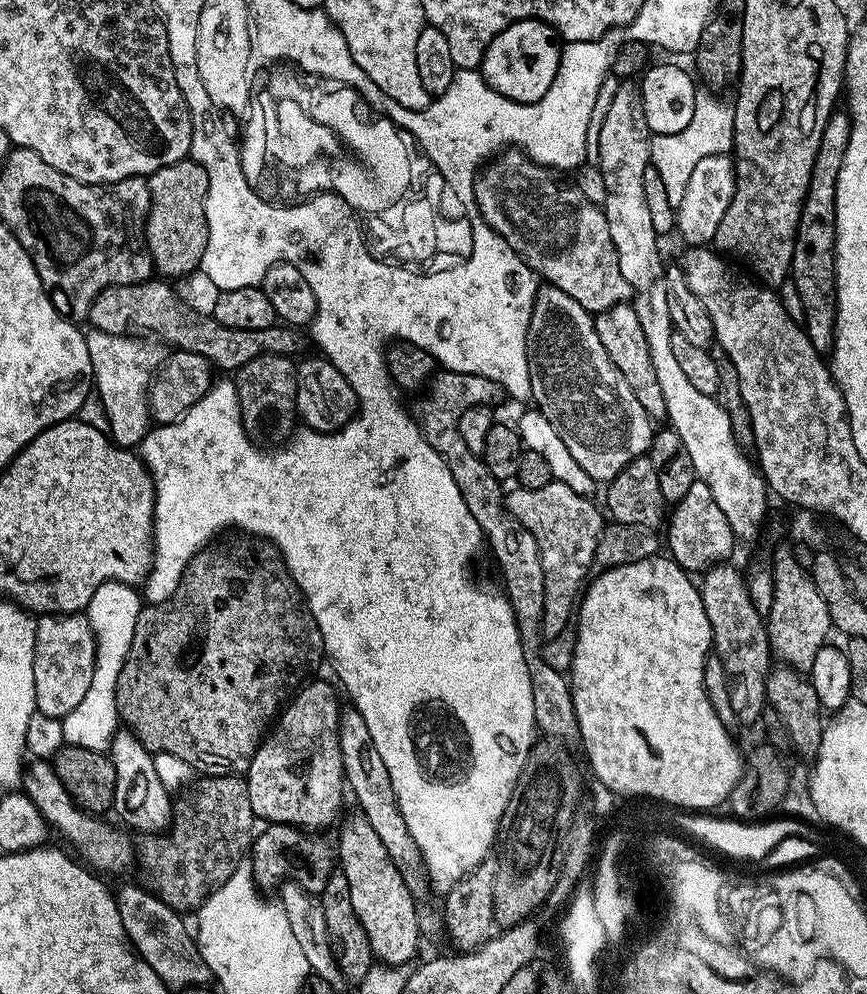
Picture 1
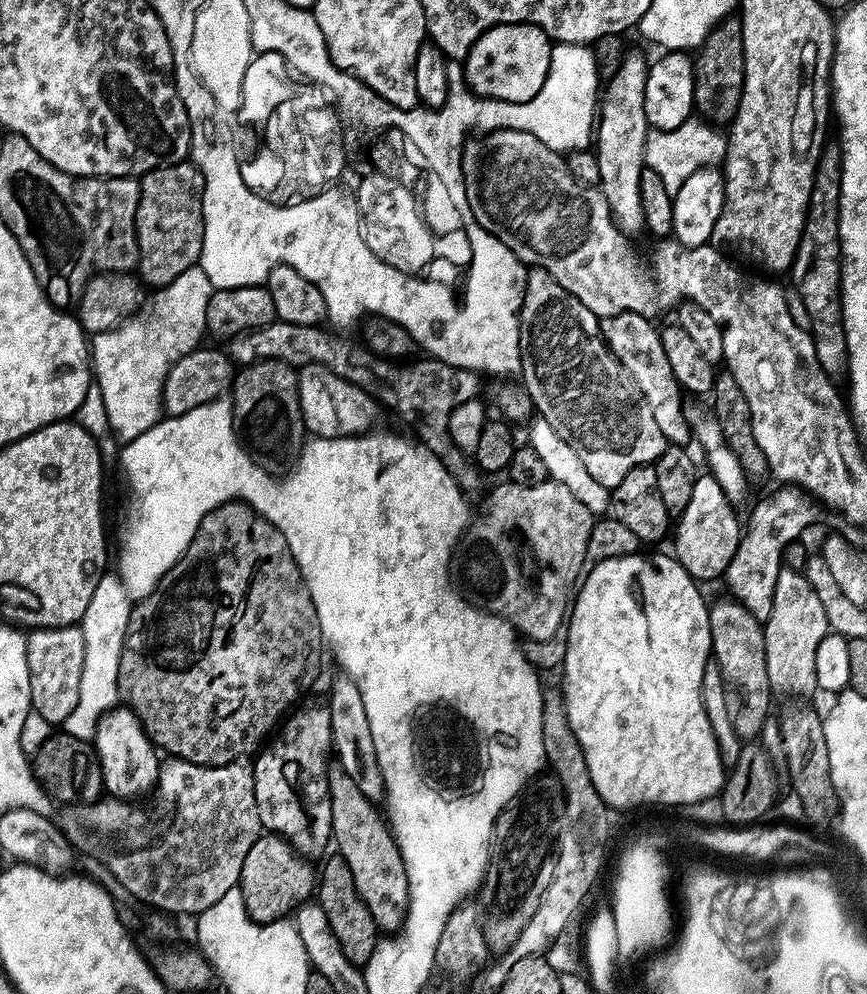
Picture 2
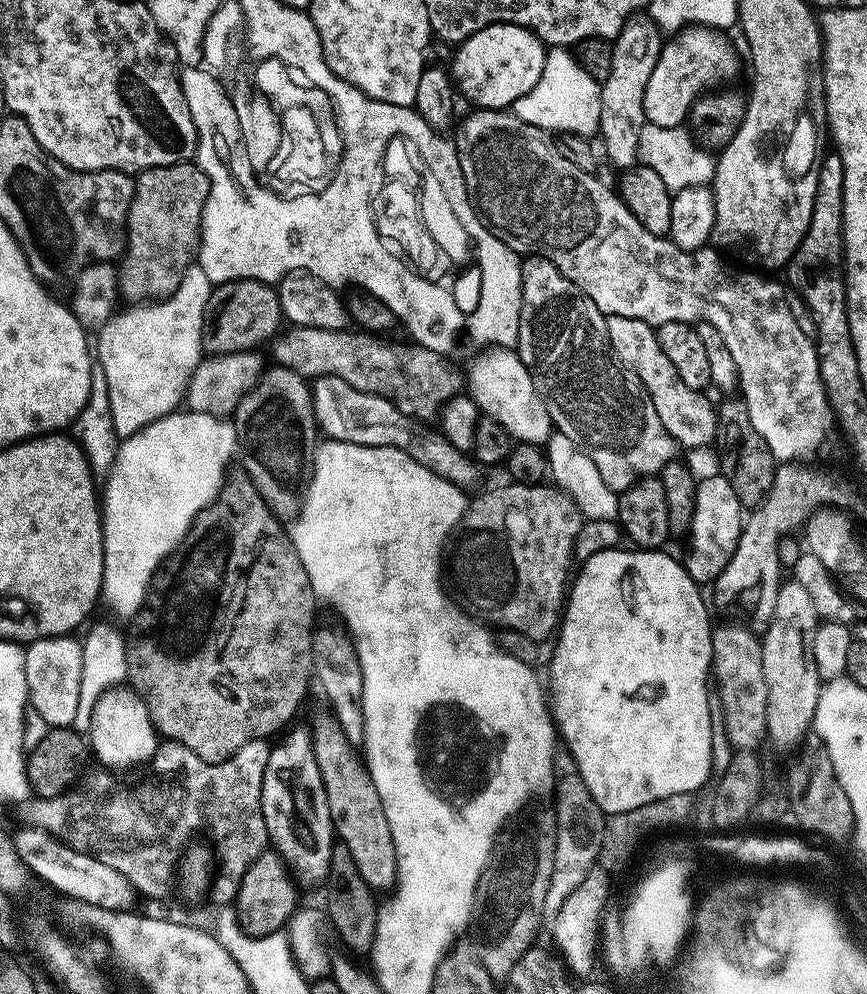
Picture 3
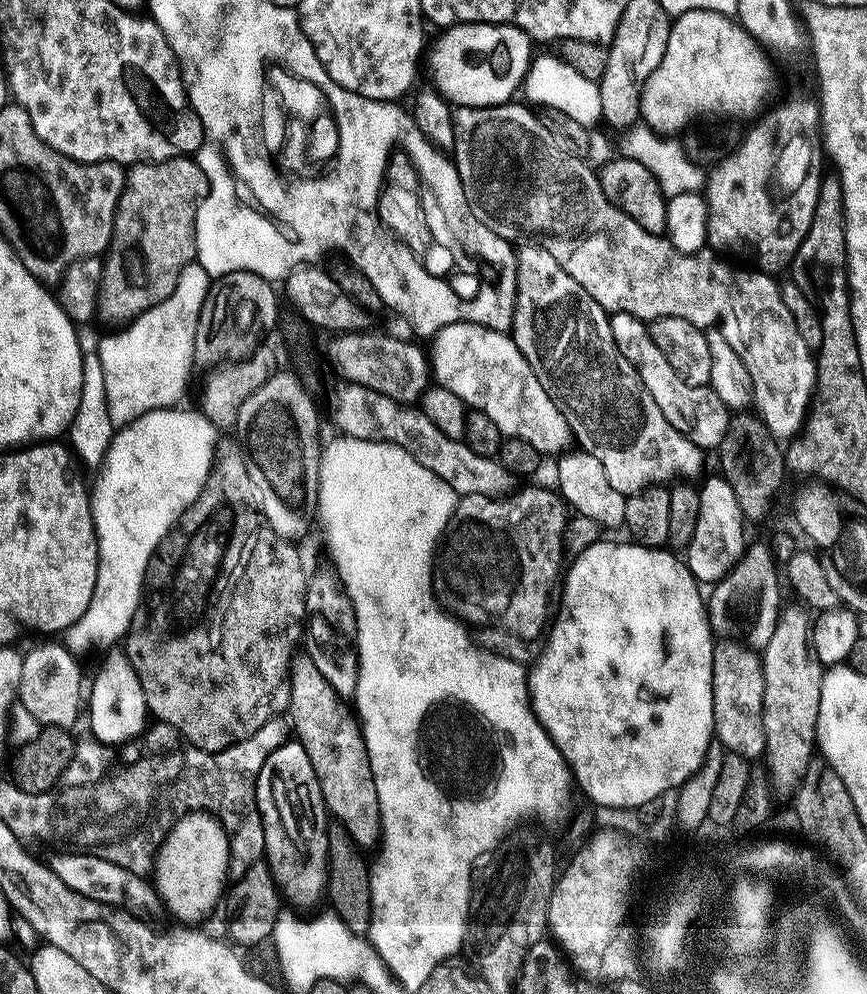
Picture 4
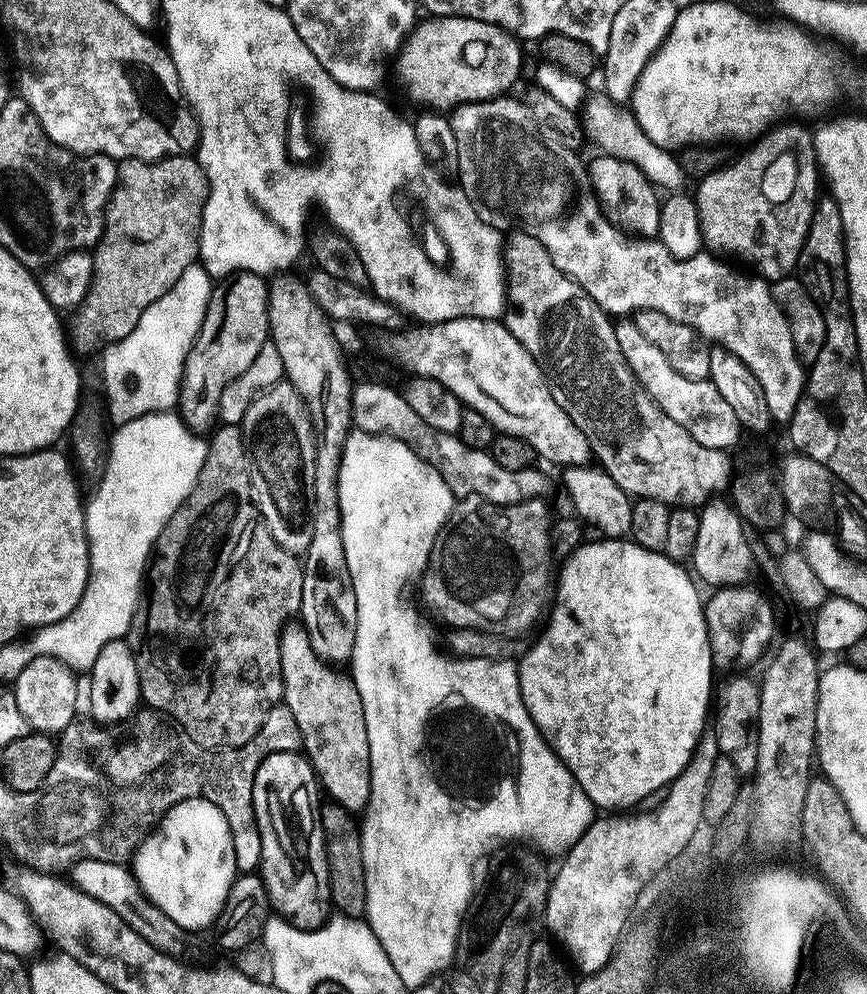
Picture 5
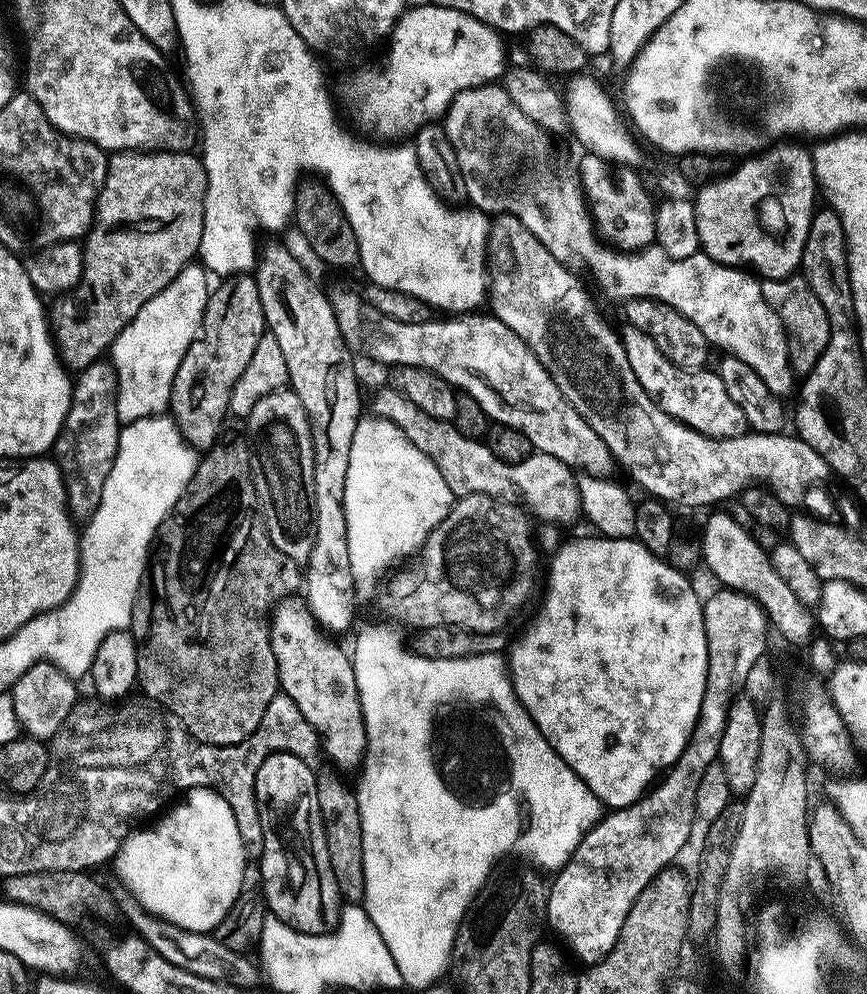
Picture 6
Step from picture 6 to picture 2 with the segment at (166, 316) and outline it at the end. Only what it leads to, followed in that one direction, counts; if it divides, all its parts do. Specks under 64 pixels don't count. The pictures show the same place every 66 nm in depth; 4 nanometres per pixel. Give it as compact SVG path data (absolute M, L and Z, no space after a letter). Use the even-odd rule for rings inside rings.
M199 266L182 270L182 274L174 278L174 282L155 293L152 305L150 300L139 314L108 332L97 332L91 337L90 367L94 373L94 383L101 388L110 433L117 441L127 442L138 438L138 434L146 434L146 430L150 430L150 426L154 426L162 418L164 379L180 358L201 347L203 340L200 339L206 336L206 306L210 306L213 291L210 278L206 278L206 270Z

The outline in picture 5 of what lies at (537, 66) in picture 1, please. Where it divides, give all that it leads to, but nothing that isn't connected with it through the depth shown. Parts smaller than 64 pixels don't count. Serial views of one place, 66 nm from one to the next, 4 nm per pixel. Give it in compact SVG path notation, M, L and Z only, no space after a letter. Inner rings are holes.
M455 14L424 19L413 29L398 62L405 70L404 80L414 95L421 96L422 99L434 103L431 105L437 109L444 110L449 106L468 104L472 100L493 99L507 93L507 88L519 78L522 44L506 29L498 27L497 24L487 24Z

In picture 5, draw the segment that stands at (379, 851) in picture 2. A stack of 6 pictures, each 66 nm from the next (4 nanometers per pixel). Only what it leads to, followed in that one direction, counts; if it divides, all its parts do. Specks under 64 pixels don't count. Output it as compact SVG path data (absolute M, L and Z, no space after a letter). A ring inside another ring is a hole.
M292 622L285 627L280 638L282 678L284 679L283 703L288 706L297 726L295 731L304 739L303 755L316 771L317 781L325 793L345 811L358 814L369 807L372 799L372 771L370 770L370 742L366 734L366 718L362 698L355 683L343 684L318 654L311 648L311 638L303 623Z

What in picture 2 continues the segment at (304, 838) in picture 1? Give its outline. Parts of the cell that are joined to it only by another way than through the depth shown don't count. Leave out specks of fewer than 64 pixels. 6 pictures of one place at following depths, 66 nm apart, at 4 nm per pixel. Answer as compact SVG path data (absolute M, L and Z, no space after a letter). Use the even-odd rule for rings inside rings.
M263 834L254 846L247 851L246 860L242 865L241 878L239 882L239 890L244 899L244 908L248 911L248 917L255 924L269 924L272 920L279 920L287 917L294 909L309 899L308 896L317 891L318 888L318 872L314 867L313 861L295 852L290 846L290 842L282 836L275 834Z

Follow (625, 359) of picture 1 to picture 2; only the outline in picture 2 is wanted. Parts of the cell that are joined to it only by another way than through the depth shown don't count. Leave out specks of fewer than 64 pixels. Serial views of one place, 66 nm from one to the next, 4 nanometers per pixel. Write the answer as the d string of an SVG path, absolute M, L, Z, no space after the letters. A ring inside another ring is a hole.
M637 312L605 316L600 321L600 333L603 334L609 350L618 358L620 365L632 373L638 390L642 390L651 412L654 413L658 430L662 430L664 437L673 445L684 446L689 443L687 440L693 439L693 434L684 404L680 401L682 389L670 370L670 358L666 358L666 350L662 350L657 325L652 325L650 321L648 316Z

